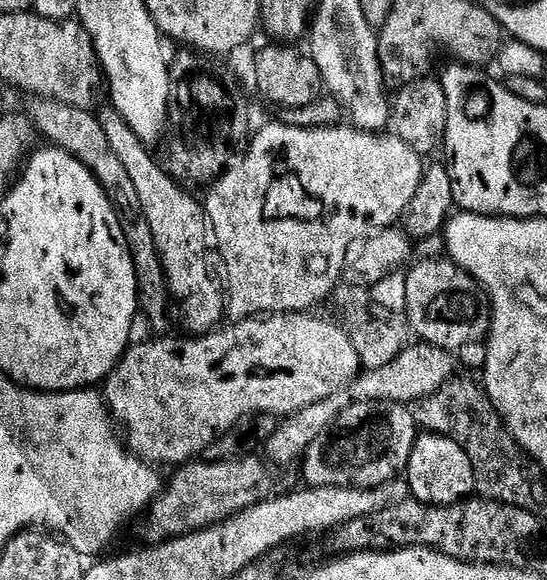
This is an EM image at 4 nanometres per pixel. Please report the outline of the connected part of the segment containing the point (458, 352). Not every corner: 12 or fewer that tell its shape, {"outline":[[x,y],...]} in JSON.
{"outline":[[450,259],[410,266],[416,338],[482,370],[484,290]]}

